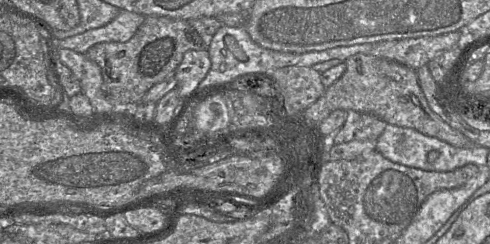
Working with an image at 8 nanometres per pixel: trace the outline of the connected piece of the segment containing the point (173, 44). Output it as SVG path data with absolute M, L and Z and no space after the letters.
M146 16L129 41L98 43L85 55L100 67L107 99L119 109L132 108L151 87L175 73L187 51L208 50L212 36L201 35L187 20Z

